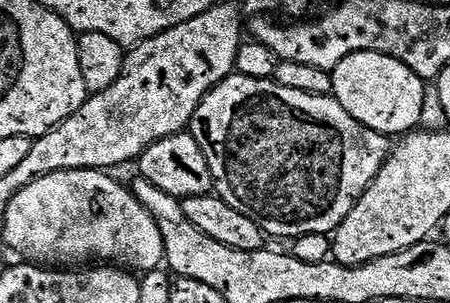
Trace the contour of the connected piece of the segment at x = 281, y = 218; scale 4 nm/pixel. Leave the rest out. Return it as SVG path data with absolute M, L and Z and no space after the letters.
M232 74L227 79L220 82L216 88L211 89L211 93L202 100L197 106L195 112L203 112L202 106L207 104L213 104L215 106L215 118L217 116L223 116L225 110L229 108L229 122L227 124L205 124L205 126L211 126L207 128L205 132L211 134L211 138L215 140L213 148L215 150L221 150L221 156L217 156L219 152L215 150L209 150L207 148L207 155L205 158L209 162L209 170L211 171L211 178L213 181L214 191L222 200L229 206L233 206L233 210L237 210L237 214L245 214L245 218L249 218L257 225L263 233L268 237L271 236L315 236L318 232L330 233L332 229L340 223L341 212L335 209L335 203L341 200L341 168L342 168L342 142L341 138L335 132L334 127L328 126L326 128L323 124L314 124L311 120L306 120L305 117L299 116L299 112L295 108L290 108L281 97L281 89L279 85L272 82L270 79L255 80L253 77L247 77L240 74Z

